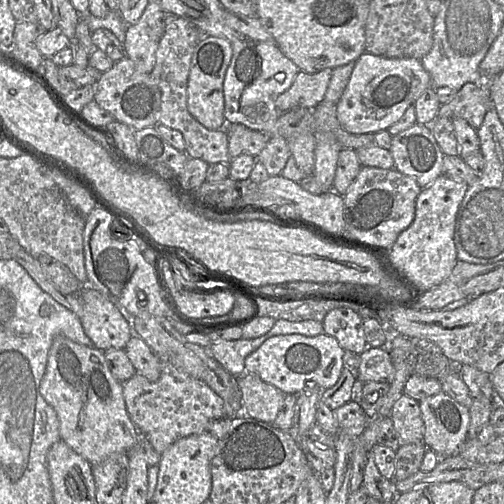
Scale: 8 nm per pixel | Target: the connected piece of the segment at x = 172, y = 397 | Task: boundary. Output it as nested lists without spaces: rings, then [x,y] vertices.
[[[163,364],[161,375],[154,382],[136,373],[121,383],[130,419],[160,455],[181,438],[209,431],[212,420],[227,418],[221,397],[203,381],[172,364]]]

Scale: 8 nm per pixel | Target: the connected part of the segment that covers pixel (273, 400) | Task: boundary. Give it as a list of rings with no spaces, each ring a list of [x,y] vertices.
[[[246,371],[237,378],[242,396],[243,413],[271,424],[283,406],[285,394],[275,386]]]

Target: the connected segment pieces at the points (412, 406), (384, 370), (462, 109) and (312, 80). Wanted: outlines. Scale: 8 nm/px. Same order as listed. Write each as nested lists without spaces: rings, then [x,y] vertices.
[[[403,394],[394,403],[390,418],[401,446],[423,442],[424,423],[419,402]]]
[[[367,347],[360,354],[358,380],[391,384],[393,379],[394,368],[387,348]]]
[[[466,83],[447,104],[441,104],[439,117],[462,118],[477,130],[492,107],[491,96],[486,84]]]
[[[324,69],[314,74],[299,71],[290,88],[275,100],[279,113],[292,108],[315,108],[325,97],[333,69]]]

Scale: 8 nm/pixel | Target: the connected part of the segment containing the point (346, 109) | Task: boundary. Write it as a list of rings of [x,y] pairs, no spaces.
[[[367,52],[356,59],[348,84],[336,103],[336,117],[340,127],[355,135],[375,134],[387,130],[396,123],[406,109],[415,103],[421,94],[431,86],[431,77],[416,58],[384,58]]]

